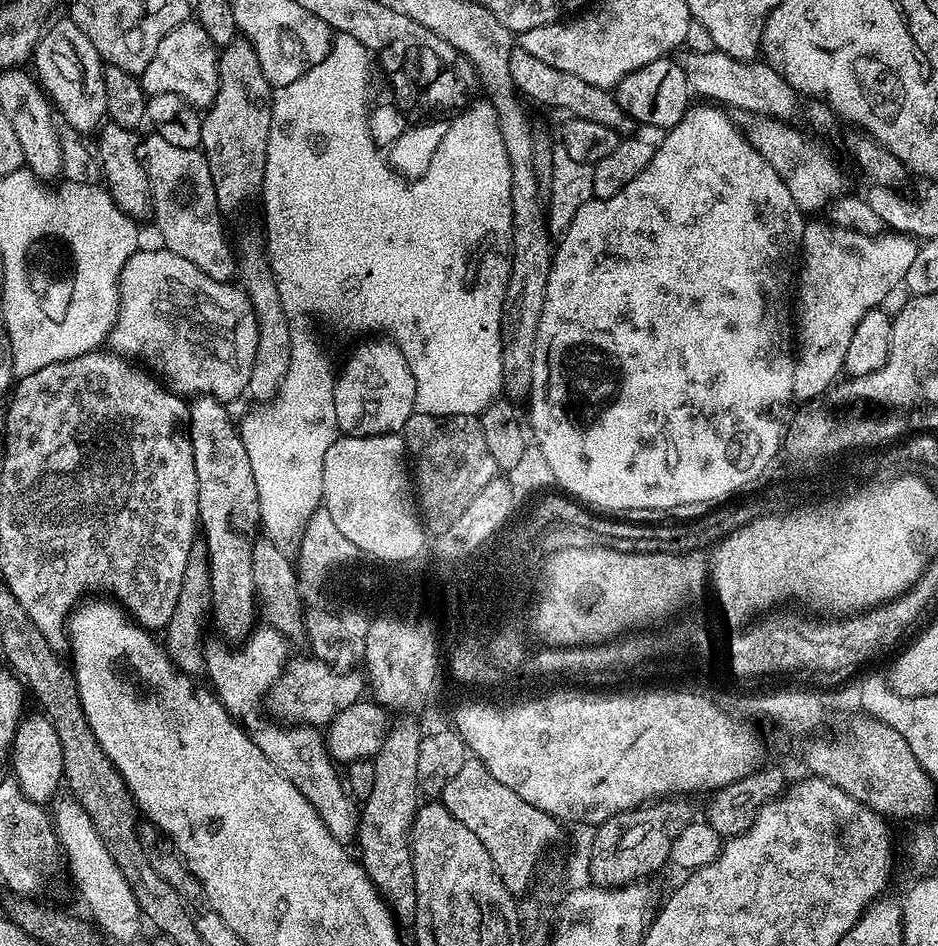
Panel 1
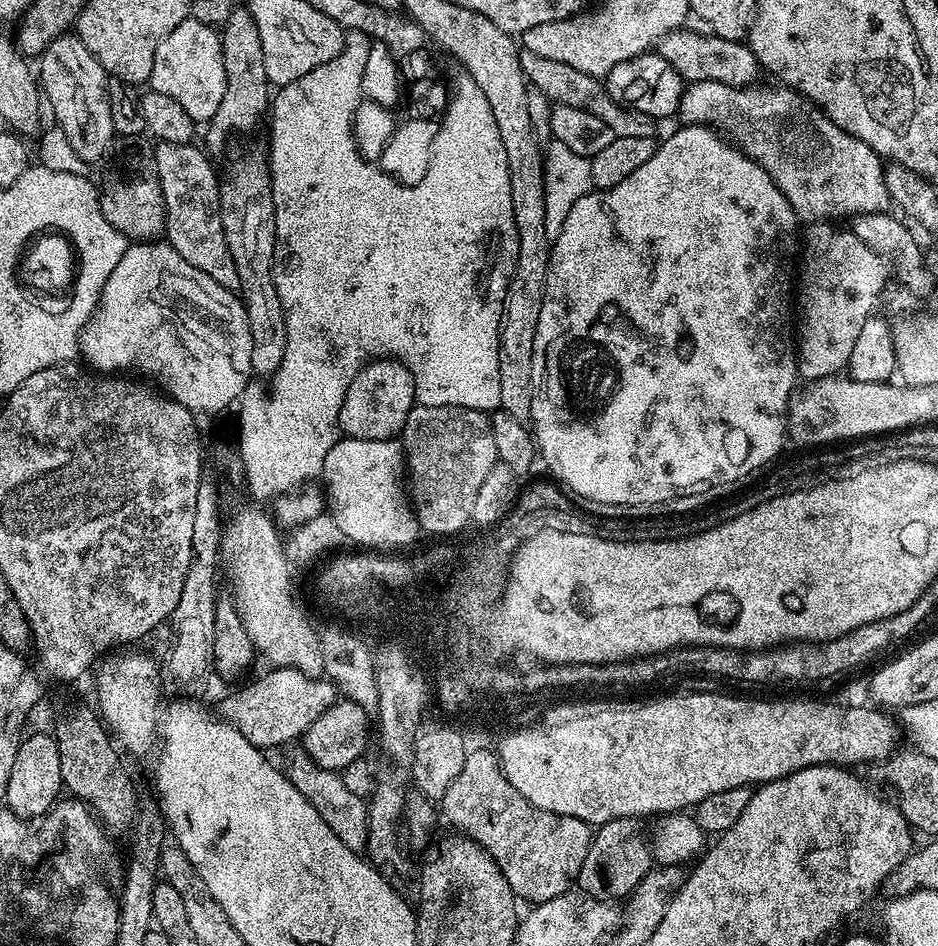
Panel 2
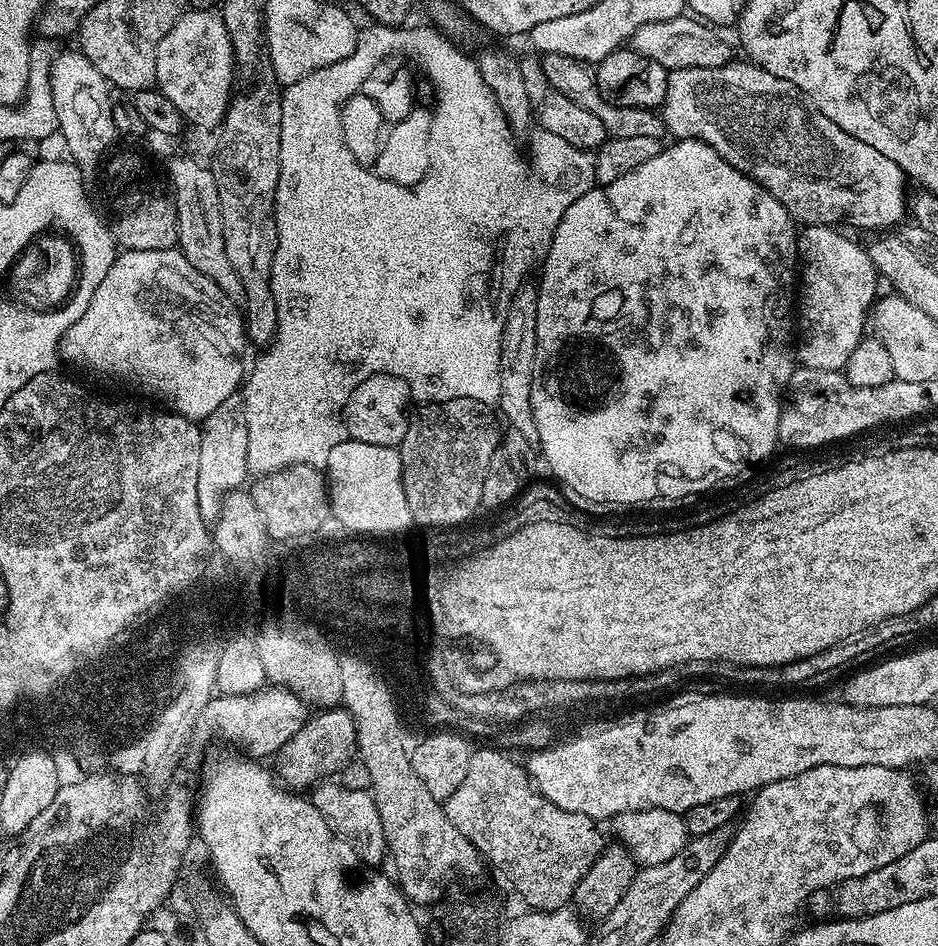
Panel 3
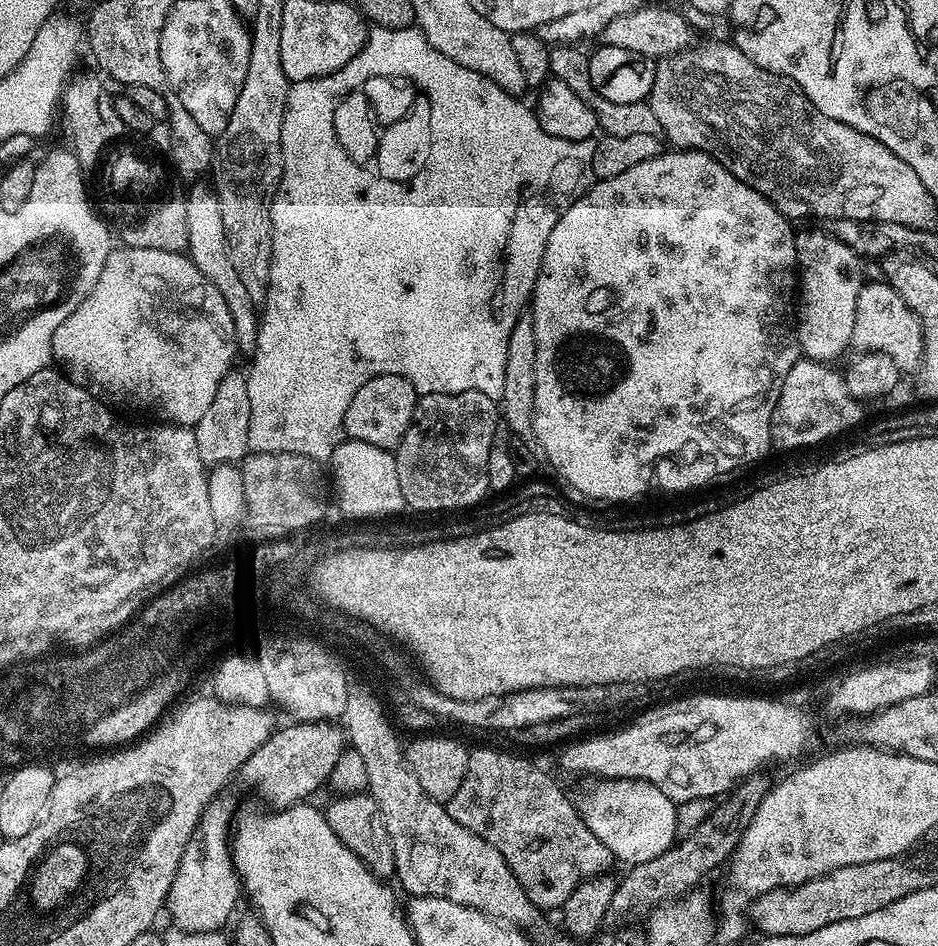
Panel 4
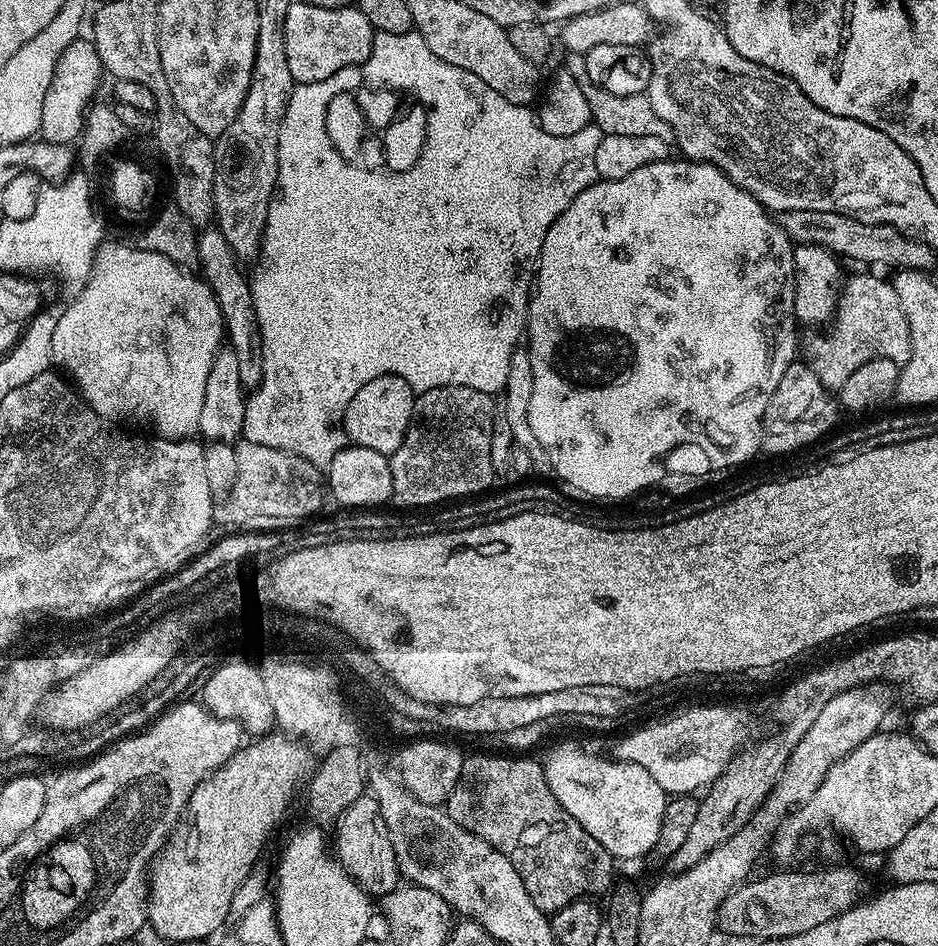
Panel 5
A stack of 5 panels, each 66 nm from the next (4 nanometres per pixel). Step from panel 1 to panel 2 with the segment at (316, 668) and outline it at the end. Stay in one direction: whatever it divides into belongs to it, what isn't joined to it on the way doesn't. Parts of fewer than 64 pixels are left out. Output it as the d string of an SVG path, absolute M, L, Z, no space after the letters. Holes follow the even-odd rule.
M283 666L269 667L269 672L261 674L257 680L252 680L241 692L232 692L220 704L219 715L227 719L228 723L240 730L253 746L261 750L276 748L279 744L291 745L303 737L304 732L316 719L322 718L326 710L338 699L338 689L333 681L327 678L317 678L307 672L299 672L297 668Z

